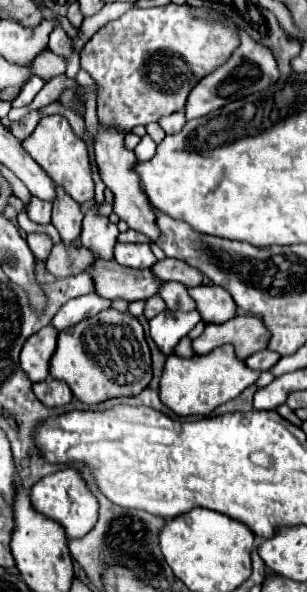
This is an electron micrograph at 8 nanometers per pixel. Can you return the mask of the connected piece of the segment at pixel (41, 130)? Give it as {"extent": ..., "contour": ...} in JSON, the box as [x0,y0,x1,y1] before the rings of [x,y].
{"extent":[22,114,94,204],"contour":[[[56,114],[56,116],[42,118],[38,122],[36,130],[30,134],[30,138],[26,138],[26,142],[22,146],[50,174],[50,178],[54,178],[54,182],[58,182],[58,186],[62,186],[66,190],[66,194],[70,194],[78,204],[94,198],[92,166],[88,160],[86,144],[74,134],[74,130],[70,128],[70,124],[64,116]]]}

